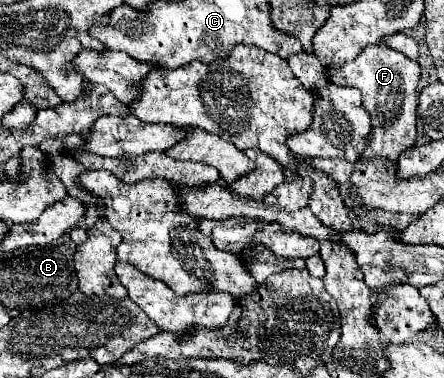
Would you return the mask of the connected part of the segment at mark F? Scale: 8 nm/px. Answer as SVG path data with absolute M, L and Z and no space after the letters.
M368 46L354 58L352 62L344 62L342 66L328 68L328 80L336 86L354 86L362 92L362 104L372 116L372 132L368 136L366 150L362 160L370 158L388 158L398 160L398 156L416 144L416 106L418 106L418 80L420 80L420 66L418 62L406 58L402 52L392 50L390 46Z

